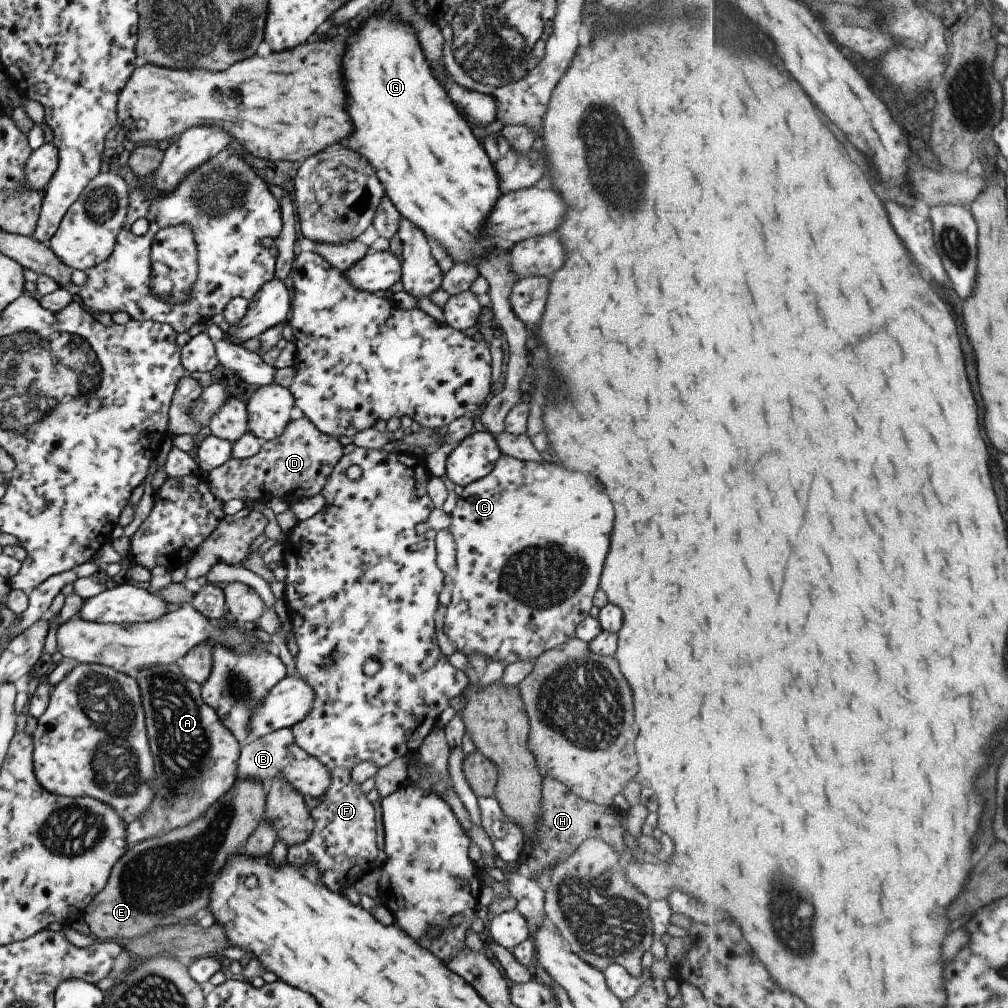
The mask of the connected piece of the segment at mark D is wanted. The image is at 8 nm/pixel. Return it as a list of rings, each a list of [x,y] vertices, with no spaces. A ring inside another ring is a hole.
[[[302,417],[299,420],[290,421],[279,437],[265,441],[254,456],[247,459],[231,458],[221,467],[212,469],[206,474],[205,482],[211,495],[221,503],[231,499],[265,503],[271,498],[278,498],[290,506],[300,499],[316,496],[321,491],[336,460],[342,456],[340,448],[337,439],[321,433],[306,417]]]

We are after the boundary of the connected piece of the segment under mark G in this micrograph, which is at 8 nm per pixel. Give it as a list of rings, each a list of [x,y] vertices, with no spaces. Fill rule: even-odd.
[[[387,12],[381,16],[371,16],[365,20],[365,24],[361,26],[361,30],[357,32],[357,42],[347,46],[347,54],[343,56],[343,68],[345,68],[345,88],[347,88],[347,114],[351,116],[351,122],[355,126],[355,132],[351,134],[351,138],[347,142],[343,142],[343,146],[351,151],[357,152],[367,163],[375,170],[378,182],[384,187],[386,198],[393,204],[395,210],[401,217],[404,217],[411,225],[414,225],[425,237],[431,240],[449,257],[453,264],[464,263],[475,266],[476,261],[487,259],[492,253],[496,252],[500,244],[493,244],[485,234],[483,234],[483,226],[487,222],[487,216],[491,214],[497,198],[502,196],[502,190],[499,190],[500,183],[498,175],[495,173],[494,166],[487,158],[481,146],[481,143],[473,136],[468,122],[457,112],[451,100],[447,97],[444,89],[440,86],[433,70],[422,54],[422,50],[418,44],[417,36],[413,36],[413,32],[399,24],[400,21],[393,19]]]

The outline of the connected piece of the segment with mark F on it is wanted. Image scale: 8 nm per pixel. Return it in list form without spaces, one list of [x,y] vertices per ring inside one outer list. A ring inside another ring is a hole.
[[[335,768],[328,771],[329,787],[325,793],[319,797],[319,804],[309,811],[313,822],[313,829],[305,843],[289,847],[286,852],[286,862],[292,868],[304,865],[312,865],[319,874],[320,882],[324,888],[331,893],[341,895],[343,890],[354,887],[355,882],[371,872],[380,868],[381,853],[375,844],[375,826],[373,806],[367,801],[366,794],[361,792],[360,784],[351,781],[350,770],[345,768]]]

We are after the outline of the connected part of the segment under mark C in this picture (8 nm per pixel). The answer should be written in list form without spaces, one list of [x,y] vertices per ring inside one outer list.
[[[501,454],[489,474],[463,487],[457,498],[455,508],[451,510],[448,516],[449,527],[447,530],[455,544],[456,564],[454,572],[447,582],[448,589],[446,591],[451,600],[446,605],[447,610],[445,610],[445,616],[443,616],[443,633],[445,633],[449,642],[453,644],[455,651],[463,653],[465,657],[475,652],[484,656],[489,662],[503,662],[503,665],[506,666],[515,662],[534,660],[548,649],[558,645],[562,646],[563,642],[571,640],[575,628],[589,615],[592,598],[599,587],[601,566],[603,566],[603,560],[605,560],[605,554],[607,554],[607,548],[609,548],[613,508],[611,508],[611,502],[609,502],[603,486],[589,474],[571,472],[571,470],[565,470],[561,466],[548,464],[545,461],[541,463],[519,461]]]

